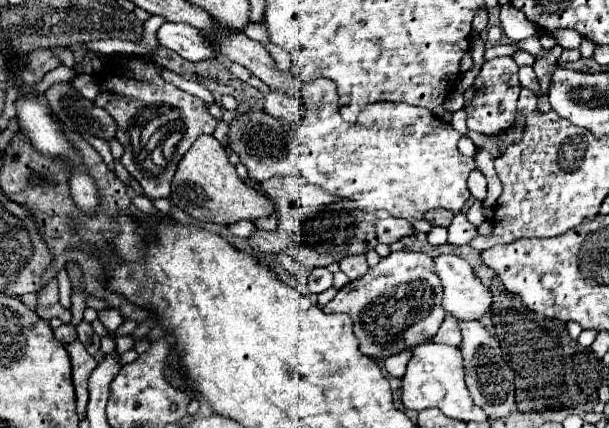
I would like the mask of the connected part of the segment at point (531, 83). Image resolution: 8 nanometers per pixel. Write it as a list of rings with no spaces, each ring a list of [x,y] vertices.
[[[521,67],[519,69],[519,81],[521,81],[521,87],[525,89],[531,89],[535,93],[535,97],[541,97],[541,87],[537,83],[537,77],[535,77],[535,71],[531,67]]]

